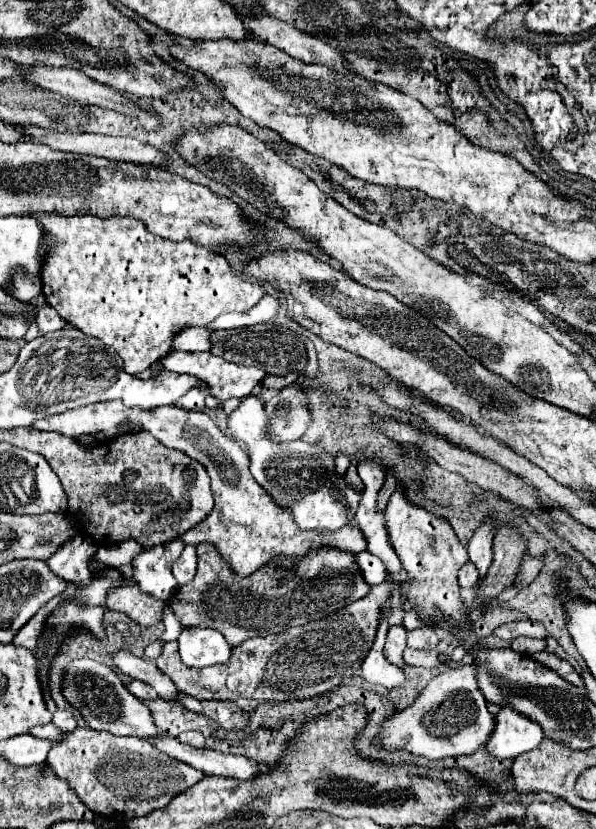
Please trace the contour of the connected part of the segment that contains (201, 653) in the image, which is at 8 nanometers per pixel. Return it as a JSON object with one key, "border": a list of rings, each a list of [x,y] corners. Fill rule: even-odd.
{"border":[[[183,628],[179,636],[181,660],[193,668],[225,664],[231,658],[231,650],[229,642],[217,630]]]}

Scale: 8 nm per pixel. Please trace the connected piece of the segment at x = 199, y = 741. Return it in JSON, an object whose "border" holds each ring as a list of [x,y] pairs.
{"border":[[[183,732],[183,734],[179,734],[179,742],[189,744],[193,748],[203,748],[205,746],[205,738],[203,738],[201,732]]]}

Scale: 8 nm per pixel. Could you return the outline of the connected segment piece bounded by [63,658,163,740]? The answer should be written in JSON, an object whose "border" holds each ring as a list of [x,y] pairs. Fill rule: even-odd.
{"border":[[[81,658],[67,666],[63,680],[63,696],[71,706],[81,708],[81,714],[85,716],[89,728],[93,730],[99,732],[105,730],[111,732],[113,736],[135,736],[141,740],[155,740],[157,736],[163,734],[155,726],[151,710],[145,706],[145,702],[135,698],[125,688],[125,684],[119,680],[115,670],[91,658]]]}

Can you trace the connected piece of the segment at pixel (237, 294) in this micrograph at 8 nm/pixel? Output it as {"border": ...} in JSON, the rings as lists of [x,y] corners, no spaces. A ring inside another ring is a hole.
{"border":[[[31,212],[43,234],[53,238],[41,266],[43,296],[59,316],[71,326],[101,338],[107,346],[115,348],[125,360],[129,374],[139,374],[151,364],[161,362],[169,352],[175,336],[187,326],[207,326],[221,312],[249,312],[265,294],[265,286],[247,280],[233,272],[229,260],[193,240],[165,240],[147,230],[145,222],[131,216],[101,218],[95,214],[63,216],[57,212]]]}

